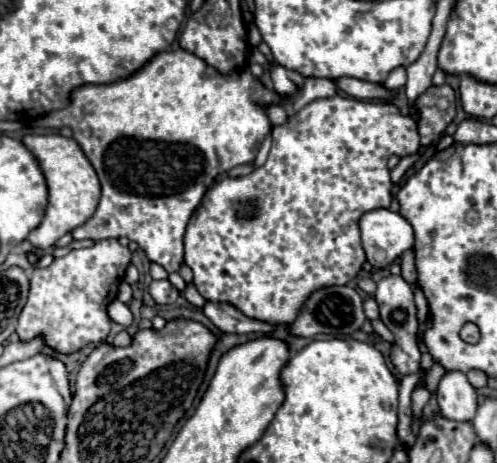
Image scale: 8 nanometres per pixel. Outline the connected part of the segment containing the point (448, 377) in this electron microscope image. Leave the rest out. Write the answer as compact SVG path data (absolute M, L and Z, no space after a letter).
M446 372L438 386L438 406L442 416L454 422L472 422L476 414L476 390L464 372Z

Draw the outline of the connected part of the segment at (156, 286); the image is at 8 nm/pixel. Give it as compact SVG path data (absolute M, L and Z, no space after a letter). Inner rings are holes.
M152 280L148 290L156 304L172 304L172 302L176 302L176 298L180 294L168 280Z

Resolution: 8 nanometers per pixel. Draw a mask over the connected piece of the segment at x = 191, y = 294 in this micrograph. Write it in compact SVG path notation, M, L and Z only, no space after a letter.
M186 284L186 288L184 288L184 296L186 296L186 300L188 300L190 304L194 304L194 306L202 308L204 298L198 294L198 290L196 290L196 286L194 286L194 284Z

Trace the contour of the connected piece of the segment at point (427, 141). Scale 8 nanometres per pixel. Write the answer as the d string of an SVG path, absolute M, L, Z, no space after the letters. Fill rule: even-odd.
M430 86L420 98L418 98L418 134L420 134L420 146L432 146L436 144L446 126L456 116L456 94L454 90L444 86Z

